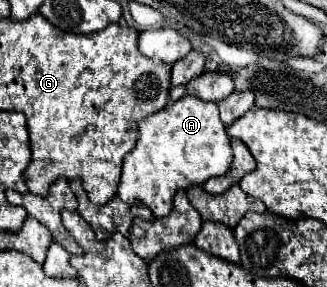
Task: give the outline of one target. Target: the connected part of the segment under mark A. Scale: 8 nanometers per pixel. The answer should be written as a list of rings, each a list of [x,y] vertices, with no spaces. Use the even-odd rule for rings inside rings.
[[[186,95],[176,103],[168,103],[162,111],[144,117],[138,127],[138,143],[134,151],[124,157],[122,177],[118,185],[118,197],[128,205],[144,205],[154,217],[166,217],[172,207],[172,199],[178,189],[188,189],[192,185],[204,185],[210,177],[226,175],[232,165],[232,147],[226,137],[226,127],[220,121],[216,103],[204,103],[194,95]]]

